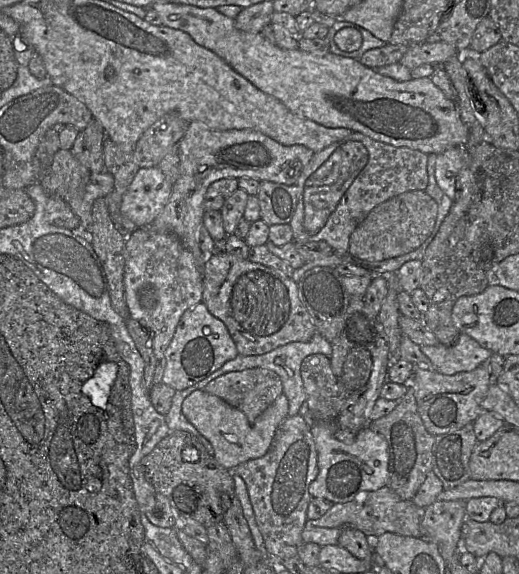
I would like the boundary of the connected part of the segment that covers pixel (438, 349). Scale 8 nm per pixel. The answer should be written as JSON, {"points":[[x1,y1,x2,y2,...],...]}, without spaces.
{"points":[[459,333,451,346,438,343,433,346,420,346,420,349,430,360,432,367,445,375,472,371,493,353,464,333]]}

